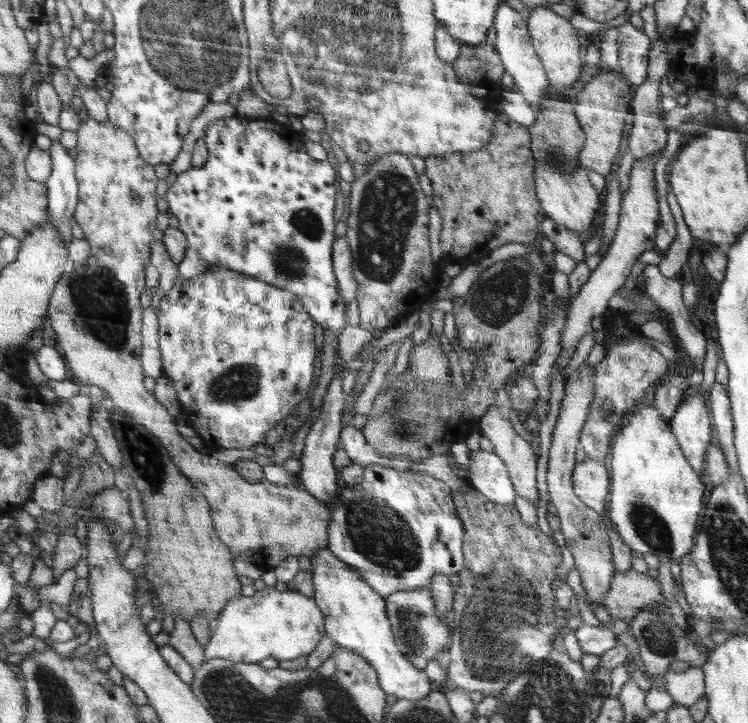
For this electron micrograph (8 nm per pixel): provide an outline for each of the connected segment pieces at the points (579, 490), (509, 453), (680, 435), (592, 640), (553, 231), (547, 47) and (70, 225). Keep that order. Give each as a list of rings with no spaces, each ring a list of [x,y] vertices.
[[[585,459],[579,465],[576,464],[572,482],[576,496],[603,516],[608,494],[611,494],[611,475],[608,470],[597,461]]]
[[[494,404],[483,414],[479,426],[482,435],[493,442],[494,453],[504,462],[516,494],[538,507],[540,498],[538,498],[538,488],[536,488],[536,456],[534,456],[530,444],[512,430],[512,422]]]
[[[695,395],[682,401],[675,416],[670,420],[671,430],[694,470],[704,473],[704,458],[707,458],[708,444],[712,440],[713,424],[704,404],[704,395]]]
[[[580,625],[576,628],[576,640],[584,654],[601,656],[620,643],[618,636],[619,630],[615,625]]]
[[[545,216],[541,222],[540,231],[560,253],[571,256],[578,263],[584,260],[584,251],[586,250],[578,232],[568,230],[568,228],[554,222],[548,216]]]
[[[538,6],[527,16],[527,29],[531,43],[546,71],[549,84],[559,92],[568,92],[578,82],[582,74],[582,58],[580,58],[580,42],[576,38],[570,21],[544,6]]]
[[[60,139],[50,147],[54,168],[47,182],[50,190],[50,214],[68,247],[74,242],[74,223],[78,203],[76,158],[70,156]]]

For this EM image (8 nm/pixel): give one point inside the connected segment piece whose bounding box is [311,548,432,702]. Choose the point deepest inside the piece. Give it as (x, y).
(356, 615)

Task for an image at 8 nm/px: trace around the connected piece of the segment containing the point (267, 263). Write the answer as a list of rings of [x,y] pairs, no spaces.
[[[239,114],[216,120],[204,134],[208,160],[204,166],[191,166],[179,174],[166,192],[168,213],[178,218],[178,230],[187,236],[189,248],[178,264],[180,277],[192,278],[210,266],[237,270],[264,282],[291,291],[308,314],[316,319],[319,332],[328,328],[339,335],[346,324],[344,300],[334,270],[334,208],[336,208],[336,170],[327,160],[312,160],[304,150],[280,138],[276,121],[246,120]]]

